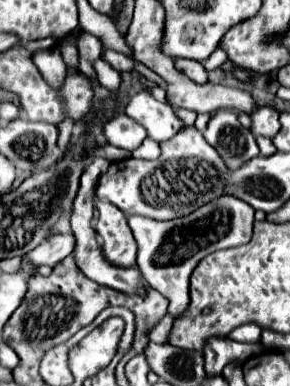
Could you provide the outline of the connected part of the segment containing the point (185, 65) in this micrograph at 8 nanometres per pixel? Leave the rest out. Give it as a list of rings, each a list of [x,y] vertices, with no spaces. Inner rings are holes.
[[[175,59],[175,67],[185,73],[191,81],[195,83],[207,83],[207,71],[199,61],[191,61],[191,59]]]

